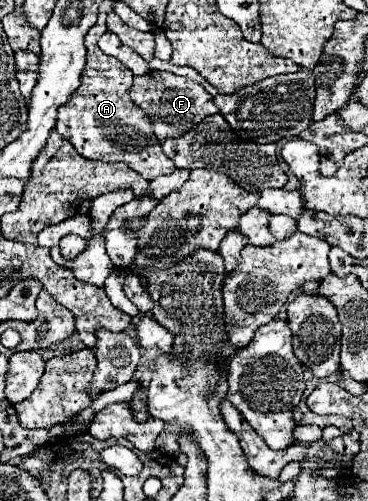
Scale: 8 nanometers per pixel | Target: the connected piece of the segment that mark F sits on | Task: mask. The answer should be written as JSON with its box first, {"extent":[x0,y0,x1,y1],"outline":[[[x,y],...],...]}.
{"extent":[129,71,219,141],"outline":[[[149,71],[141,77],[135,77],[133,85],[129,89],[129,97],[135,101],[135,105],[139,105],[149,115],[155,137],[159,141],[165,141],[171,137],[181,137],[183,133],[193,129],[193,125],[197,125],[205,117],[219,113],[219,109],[213,103],[213,97],[199,83],[195,83],[187,77],[177,77],[167,71]]]}

